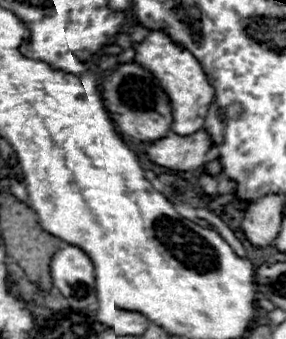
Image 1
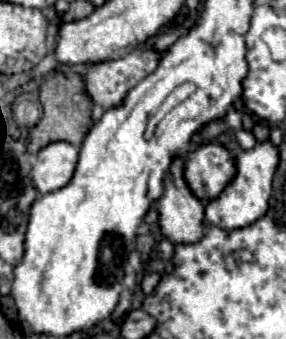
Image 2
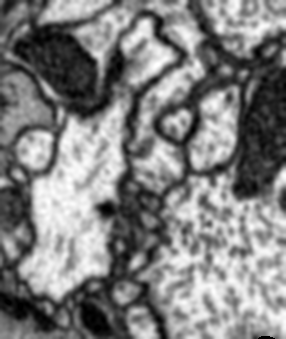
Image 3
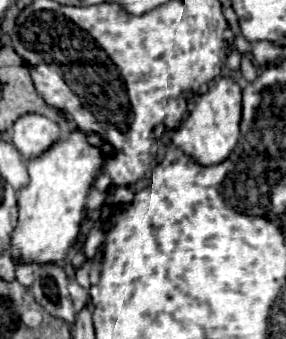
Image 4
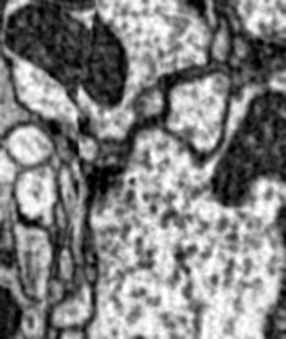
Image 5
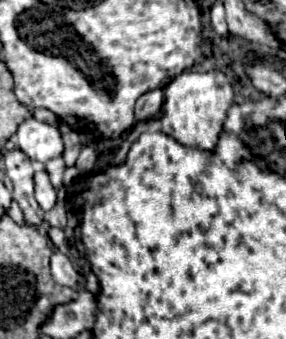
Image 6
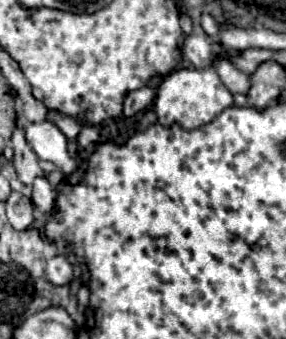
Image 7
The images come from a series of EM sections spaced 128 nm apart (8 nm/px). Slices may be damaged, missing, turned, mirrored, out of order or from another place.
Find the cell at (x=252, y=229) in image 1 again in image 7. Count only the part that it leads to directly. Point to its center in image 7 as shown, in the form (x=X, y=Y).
(x=60, y=272)

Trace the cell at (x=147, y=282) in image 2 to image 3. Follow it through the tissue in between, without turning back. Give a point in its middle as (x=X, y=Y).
(x=139, y=259)

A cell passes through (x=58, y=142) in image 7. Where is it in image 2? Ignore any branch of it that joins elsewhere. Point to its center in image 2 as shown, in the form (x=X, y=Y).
(x=56, y=165)

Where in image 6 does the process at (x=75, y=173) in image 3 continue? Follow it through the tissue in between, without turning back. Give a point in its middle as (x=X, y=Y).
(x=46, y=195)

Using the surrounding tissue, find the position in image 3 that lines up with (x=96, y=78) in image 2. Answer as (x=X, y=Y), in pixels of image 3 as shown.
(x=61, y=58)

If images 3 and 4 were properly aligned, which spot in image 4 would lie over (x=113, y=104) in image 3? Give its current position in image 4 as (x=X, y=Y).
(x=128, y=110)

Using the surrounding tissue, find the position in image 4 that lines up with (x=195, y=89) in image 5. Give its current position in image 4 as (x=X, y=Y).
(x=206, y=86)

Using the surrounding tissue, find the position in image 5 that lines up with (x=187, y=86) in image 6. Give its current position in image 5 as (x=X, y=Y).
(x=181, y=77)

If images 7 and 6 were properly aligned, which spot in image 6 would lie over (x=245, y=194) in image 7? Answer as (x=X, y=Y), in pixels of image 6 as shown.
(x=242, y=194)

